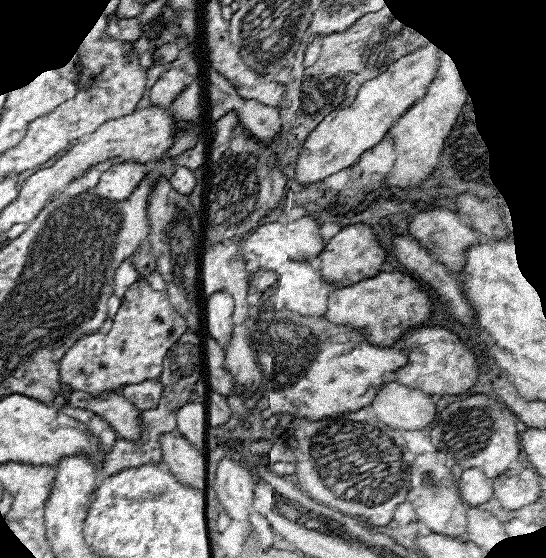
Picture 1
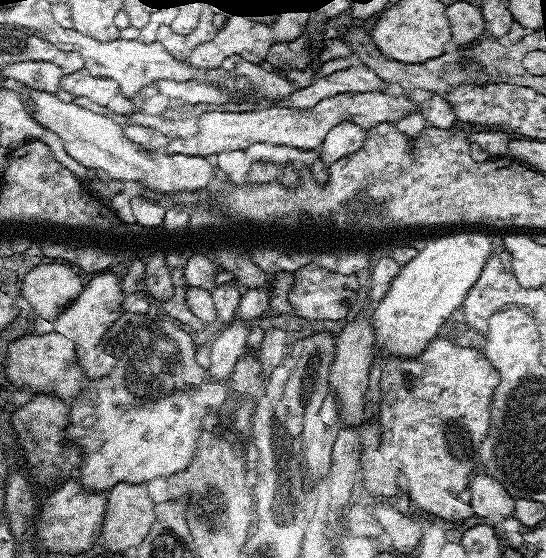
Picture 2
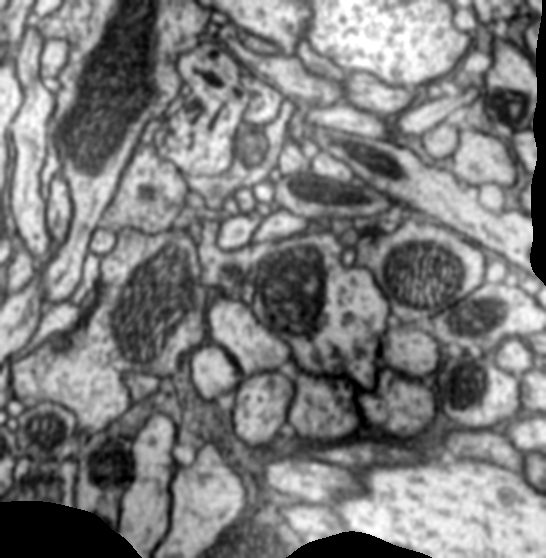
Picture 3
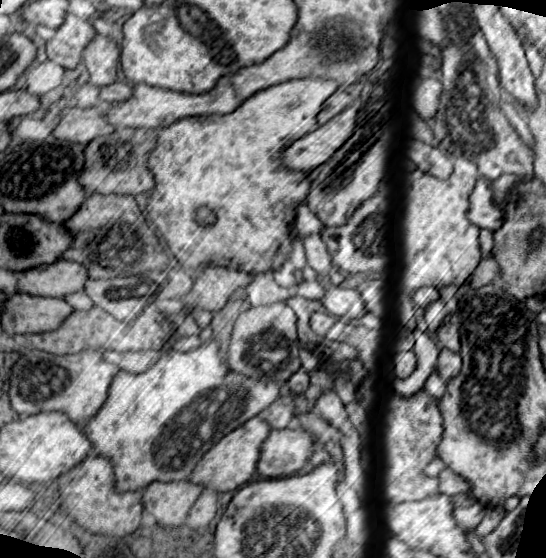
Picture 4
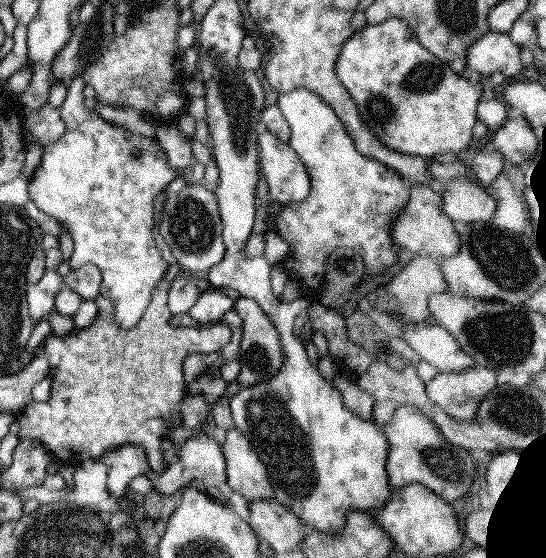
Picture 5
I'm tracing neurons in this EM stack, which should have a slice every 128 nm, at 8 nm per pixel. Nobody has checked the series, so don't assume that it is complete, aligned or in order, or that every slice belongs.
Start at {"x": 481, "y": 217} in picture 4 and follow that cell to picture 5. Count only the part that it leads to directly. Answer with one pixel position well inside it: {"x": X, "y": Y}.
{"x": 59, "y": 90}

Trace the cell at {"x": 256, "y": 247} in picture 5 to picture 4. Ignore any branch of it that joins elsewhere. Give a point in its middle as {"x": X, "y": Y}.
{"x": 317, "y": 258}

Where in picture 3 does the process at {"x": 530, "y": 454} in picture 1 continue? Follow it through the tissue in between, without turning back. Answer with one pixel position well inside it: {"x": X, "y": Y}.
{"x": 543, "y": 434}

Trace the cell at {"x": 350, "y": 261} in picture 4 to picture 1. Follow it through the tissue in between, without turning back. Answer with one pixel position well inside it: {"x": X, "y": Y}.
{"x": 145, "y": 329}

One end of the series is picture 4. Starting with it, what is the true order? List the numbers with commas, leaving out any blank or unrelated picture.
4, 5, 2, 3, 1

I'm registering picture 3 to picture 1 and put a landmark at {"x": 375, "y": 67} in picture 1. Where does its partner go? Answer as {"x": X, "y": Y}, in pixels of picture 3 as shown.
{"x": 109, "y": 515}

